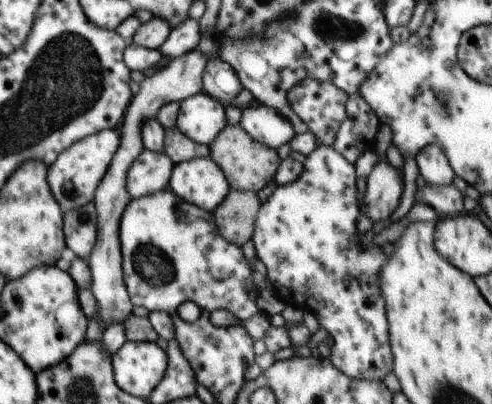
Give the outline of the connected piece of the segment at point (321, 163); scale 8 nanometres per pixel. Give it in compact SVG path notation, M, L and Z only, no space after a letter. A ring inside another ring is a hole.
M313 77L302 80L299 84L295 84L292 89L288 90L288 103L299 115L299 118L306 121L308 130L311 131L317 138L317 145L315 150L313 150L311 154L308 154L306 161L303 163L305 170L302 172L301 176L291 184L276 186L273 194L271 194L271 196L269 196L269 198L261 205L261 208L259 208L259 212L256 216L254 226L256 230L254 231L252 240L254 247L256 248L257 258L266 266L268 286L271 286L275 294L286 304L293 304L298 305L299 307L307 308L315 315L320 327L327 330L330 345L332 346L330 348L331 354L329 356L331 362L351 378L383 381L387 374L392 371L394 360L390 347L386 302L384 301L384 296L380 291L380 272L383 265L389 260L390 255L394 251L394 244L385 243L382 248L376 248L375 246L368 245L368 236L359 234L357 230L357 218L359 218L362 200L357 191L356 168L355 165L351 164L343 155L340 154L340 152L337 152L332 145L335 140L335 135L340 129L342 121L346 120L347 99L348 96L346 92L337 88L337 86L335 86L332 82L320 81Z

